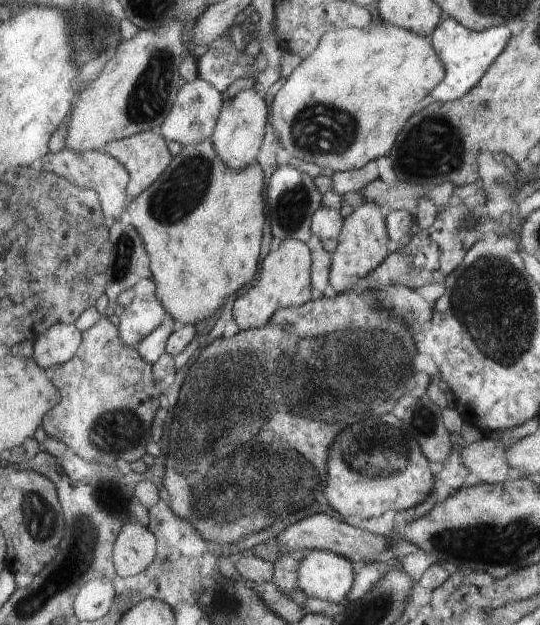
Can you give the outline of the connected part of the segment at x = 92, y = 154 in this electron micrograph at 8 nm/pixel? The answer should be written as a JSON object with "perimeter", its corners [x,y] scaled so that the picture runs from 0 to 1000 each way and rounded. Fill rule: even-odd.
{"perimeter":[[[120,234],[111,243],[96,245],[83,253],[81,270],[126,285],[135,296],[176,304],[183,310],[185,328],[206,354],[231,350],[228,338],[235,331],[235,299],[243,293],[243,278],[224,264],[217,253],[206,251],[194,242],[157,240],[143,245]]]}

